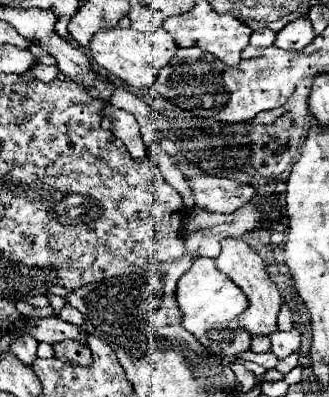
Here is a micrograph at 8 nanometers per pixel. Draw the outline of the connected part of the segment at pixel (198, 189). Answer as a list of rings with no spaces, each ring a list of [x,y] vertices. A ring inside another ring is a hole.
[[[185,162],[175,164],[191,180],[191,190],[195,194],[197,208],[205,208],[209,212],[219,214],[233,214],[239,206],[247,204],[255,194],[255,188],[251,184],[241,184],[235,180],[203,174],[199,168],[191,168]]]

